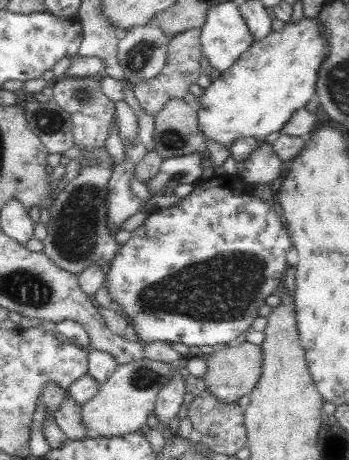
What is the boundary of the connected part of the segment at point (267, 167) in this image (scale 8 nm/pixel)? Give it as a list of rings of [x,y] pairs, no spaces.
[[[258,138],[261,141],[259,145],[257,145],[253,152],[250,154],[248,159],[245,159],[244,162],[244,169],[240,172],[239,176],[245,181],[249,182],[251,186],[256,184],[266,185],[271,184],[274,179],[278,179],[280,177],[280,160],[278,159],[277,155],[274,155],[272,151],[271,145],[268,144],[264,140],[264,138]]]

